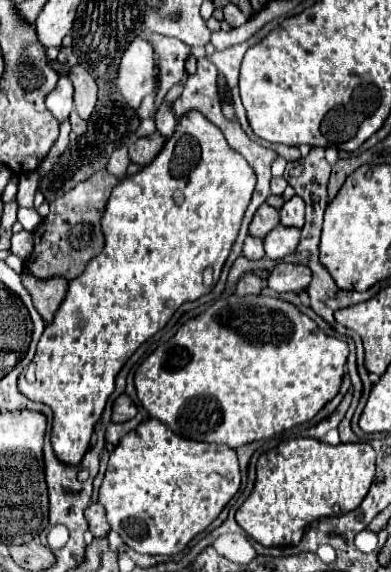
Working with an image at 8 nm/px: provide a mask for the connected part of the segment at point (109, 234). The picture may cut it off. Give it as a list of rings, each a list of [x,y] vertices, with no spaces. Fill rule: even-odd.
[[[187,114],[187,118],[179,120],[173,136],[157,158],[141,172],[125,176],[115,186],[101,220],[105,248],[87,264],[81,276],[69,282],[67,296],[59,306],[55,320],[45,326],[33,358],[37,380],[33,384],[19,380],[19,392],[23,396],[47,404],[53,410],[51,444],[59,462],[67,466],[81,464],[89,450],[95,424],[101,420],[107,398],[115,390],[115,378],[123,364],[147,338],[171,320],[181,304],[207,294],[203,270],[223,268],[239,234],[255,182],[255,172],[247,166],[243,156],[227,146],[221,130],[207,122],[203,114]]]

